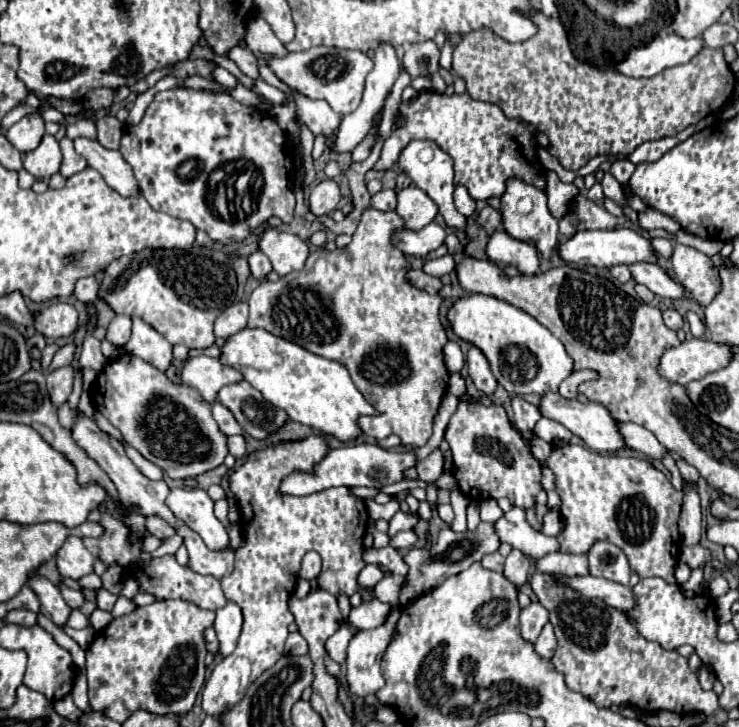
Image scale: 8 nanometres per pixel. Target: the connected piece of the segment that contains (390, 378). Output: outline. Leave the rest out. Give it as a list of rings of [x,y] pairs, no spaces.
[[[366,208],[360,224],[346,248],[328,252],[324,248],[312,252],[304,270],[282,276],[278,282],[264,280],[250,294],[250,328],[264,328],[274,336],[290,340],[312,354],[336,360],[348,368],[352,382],[364,394],[380,414],[360,418],[364,434],[382,440],[390,434],[402,438],[404,446],[420,448],[432,436],[432,420],[438,412],[440,400],[446,394],[448,370],[444,366],[442,348],[448,342],[446,332],[438,318],[442,298],[414,288],[406,278],[406,258],[392,246],[390,234],[396,228],[404,228],[402,218],[396,212],[380,212]]]

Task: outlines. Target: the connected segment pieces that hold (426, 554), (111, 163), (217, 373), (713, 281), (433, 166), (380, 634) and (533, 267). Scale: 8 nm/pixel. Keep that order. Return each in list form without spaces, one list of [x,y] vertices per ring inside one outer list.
[[[478,524],[478,528],[474,532],[466,530],[462,534],[454,532],[452,528],[440,530],[438,540],[430,550],[412,550],[404,556],[406,564],[410,566],[410,572],[406,576],[406,582],[408,582],[406,588],[400,590],[400,606],[406,606],[412,600],[416,600],[420,594],[434,590],[448,576],[454,576],[454,574],[466,570],[474,562],[480,562],[486,554],[494,554],[498,548],[500,548],[500,538],[496,538],[494,524]]]
[[[84,136],[74,138],[76,152],[88,162],[90,168],[98,170],[106,184],[122,196],[140,196],[140,184],[132,174],[132,166],[124,162],[124,156],[118,150],[104,148],[98,140]]]
[[[196,356],[184,364],[182,384],[196,388],[206,402],[214,402],[214,396],[222,386],[238,380],[242,380],[242,374],[232,366],[220,364],[216,358]]]
[[[676,244],[670,264],[678,276],[678,280],[682,282],[682,286],[686,286],[688,290],[692,290],[692,298],[702,304],[708,306],[714,298],[714,294],[718,292],[718,270],[712,266],[710,258],[690,246],[684,244]]]
[[[412,140],[412,142],[402,150],[402,154],[400,154],[400,158],[398,158],[398,164],[400,164],[400,168],[412,178],[412,182],[414,182],[420,190],[424,190],[424,192],[432,198],[432,202],[436,202],[436,206],[438,206],[438,210],[440,210],[440,216],[444,218],[446,226],[450,226],[450,228],[454,228],[454,230],[464,230],[464,228],[466,228],[468,218],[462,216],[462,214],[456,210],[454,200],[452,200],[452,192],[454,192],[454,182],[452,182],[454,170],[452,170],[452,158],[450,158],[446,152],[442,152],[432,140]]]
[[[392,610],[390,618],[382,626],[374,630],[360,630],[350,640],[346,658],[346,682],[352,694],[364,698],[366,694],[374,694],[384,686],[380,658],[392,640],[396,620],[398,610]]]
[[[504,230],[492,234],[486,246],[486,254],[494,262],[504,262],[504,264],[518,268],[520,274],[524,276],[540,274],[540,262],[538,262],[536,248],[528,242],[520,242],[508,236]]]

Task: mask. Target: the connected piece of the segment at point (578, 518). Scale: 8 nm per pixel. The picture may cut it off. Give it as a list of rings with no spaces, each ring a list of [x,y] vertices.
[[[566,444],[554,448],[546,466],[554,472],[556,492],[562,498],[560,514],[564,518],[564,530],[558,534],[560,552],[588,554],[596,540],[614,540],[616,546],[626,546],[630,567],[640,578],[660,576],[676,584],[674,568],[680,544],[678,519],[684,488],[696,484],[700,476],[694,466],[680,460],[684,482],[680,490],[676,490],[652,462],[634,456],[601,454],[586,446]]]

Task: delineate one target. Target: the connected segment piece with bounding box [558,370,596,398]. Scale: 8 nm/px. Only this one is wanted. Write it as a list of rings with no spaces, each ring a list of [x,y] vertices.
[[[580,370],[580,372],[572,372],[558,388],[558,392],[564,396],[564,398],[576,398],[576,388],[586,382],[586,380],[592,380],[596,378],[596,372],[590,372],[590,370]]]

